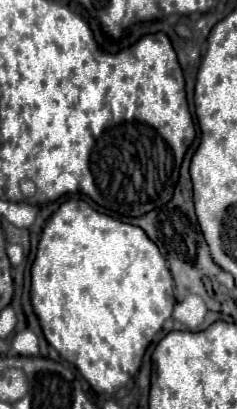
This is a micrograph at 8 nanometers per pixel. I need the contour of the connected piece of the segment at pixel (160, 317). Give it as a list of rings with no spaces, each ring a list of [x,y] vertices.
[[[66,199],[46,221],[38,243],[38,253],[32,263],[34,313],[40,319],[46,341],[92,385],[96,393],[116,393],[140,369],[144,351],[164,321],[172,315],[176,303],[172,275],[160,249],[148,235],[130,223],[98,213],[84,199]]]

